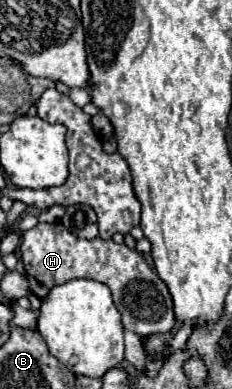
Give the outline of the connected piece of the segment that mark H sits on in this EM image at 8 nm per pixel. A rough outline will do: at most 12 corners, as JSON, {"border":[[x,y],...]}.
{"border":[[60,223],[22,233],[30,289],[84,277],[110,287],[124,329],[176,325],[168,287],[126,245]]}

